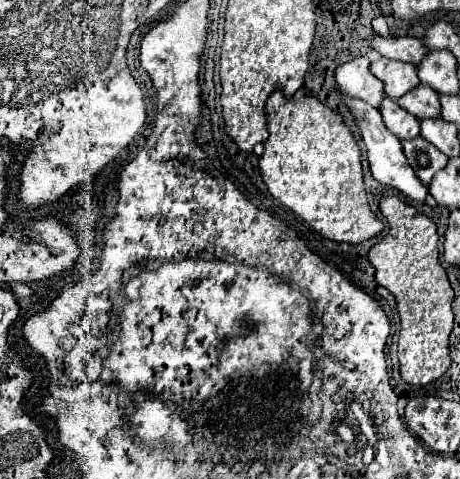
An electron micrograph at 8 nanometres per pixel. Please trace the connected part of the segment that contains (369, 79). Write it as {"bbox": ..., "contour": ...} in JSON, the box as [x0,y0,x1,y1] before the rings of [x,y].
{"bbox":[335,55,383,107],"contour":[[[365,55],[353,57],[335,69],[337,87],[351,97],[363,99],[373,107],[379,107],[383,95],[383,83],[369,71],[369,59]]]}

